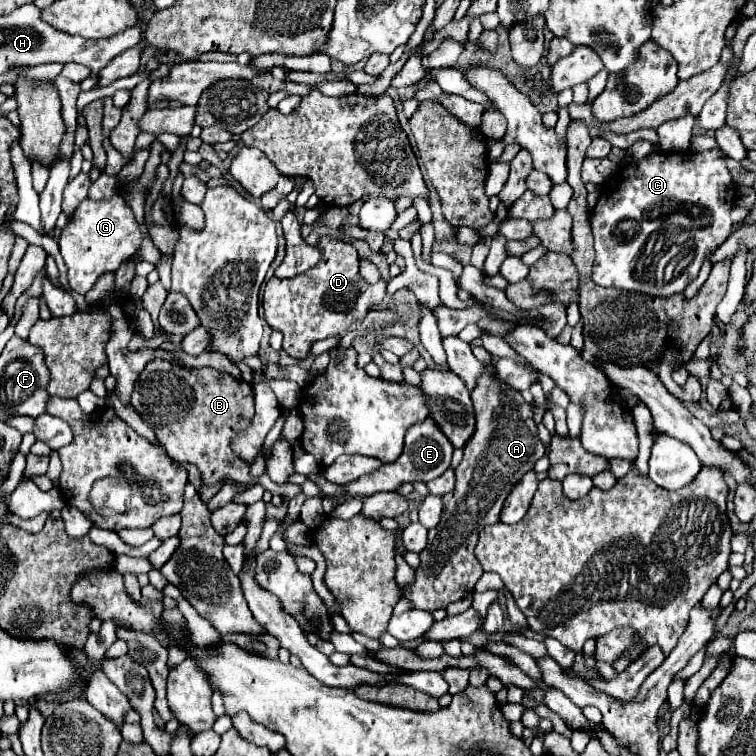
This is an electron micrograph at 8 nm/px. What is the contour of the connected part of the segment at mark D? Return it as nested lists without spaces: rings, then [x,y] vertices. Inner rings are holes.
[[[324,236],[316,242],[322,252],[318,266],[294,278],[270,278],[264,290],[266,322],[284,334],[282,350],[292,358],[306,358],[312,344],[334,334],[346,334],[350,324],[362,320],[386,296],[386,282],[368,284],[360,276],[360,256],[344,240]]]

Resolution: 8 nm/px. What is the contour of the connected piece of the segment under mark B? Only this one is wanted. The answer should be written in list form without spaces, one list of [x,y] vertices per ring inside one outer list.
[[[152,360],[138,376],[138,382],[134,382],[132,406],[140,414],[140,418],[154,430],[160,446],[168,452],[168,456],[174,462],[194,464],[200,470],[204,484],[216,484],[224,478],[250,484],[250,466],[246,466],[246,462],[242,462],[242,458],[238,458],[234,450],[230,450],[230,438],[234,438],[238,430],[246,430],[246,426],[250,426],[250,418],[254,416],[254,390],[248,382],[232,376],[222,376],[210,368],[188,370],[176,368],[164,360]]]

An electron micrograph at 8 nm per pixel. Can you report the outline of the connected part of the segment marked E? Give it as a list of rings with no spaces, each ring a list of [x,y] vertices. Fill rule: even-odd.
[[[428,416],[422,422],[416,422],[416,426],[408,428],[406,434],[406,444],[404,444],[404,452],[402,456],[392,462],[392,464],[382,464],[378,470],[364,474],[364,478],[358,478],[350,484],[344,486],[340,496],[328,496],[332,500],[336,500],[336,504],[344,504],[350,498],[368,498],[370,494],[376,492],[396,492],[402,484],[412,484],[412,482],[430,482],[434,478],[438,478],[442,472],[446,472],[450,468],[450,458],[452,458],[454,446],[450,446],[450,440],[446,438],[446,434],[442,434],[442,430],[438,430],[438,426],[434,426],[434,420]]]

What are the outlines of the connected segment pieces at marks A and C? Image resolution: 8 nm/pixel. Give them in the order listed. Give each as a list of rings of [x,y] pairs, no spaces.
[[[486,364],[476,380],[472,402],[476,410],[476,432],[468,440],[464,460],[456,468],[456,488],[442,496],[444,514],[440,526],[428,532],[430,544],[420,552],[422,564],[416,570],[416,582],[402,588],[402,594],[414,602],[414,608],[428,612],[446,608],[450,602],[456,602],[474,590],[474,584],[484,572],[474,556],[480,530],[498,522],[502,504],[510,490],[528,470],[534,468],[536,460],[544,456],[544,446],[538,438],[530,404],[518,390],[510,390],[510,386],[494,378],[492,364]]]
[[[720,148],[702,154],[660,152],[630,164],[626,176],[618,174],[602,186],[600,198],[590,216],[596,246],[592,270],[594,282],[598,282],[598,286],[634,290],[650,296],[672,296],[684,292],[684,288],[698,276],[706,252],[714,252],[730,236],[734,224],[730,218],[734,198],[734,180],[726,168],[726,154]]]

